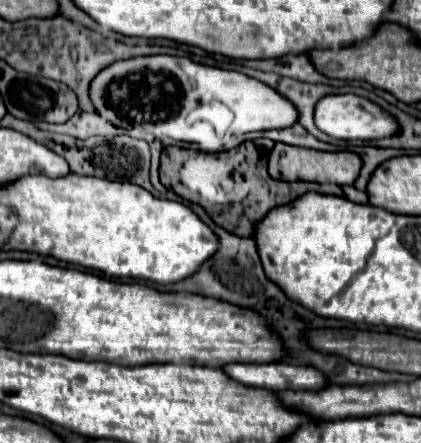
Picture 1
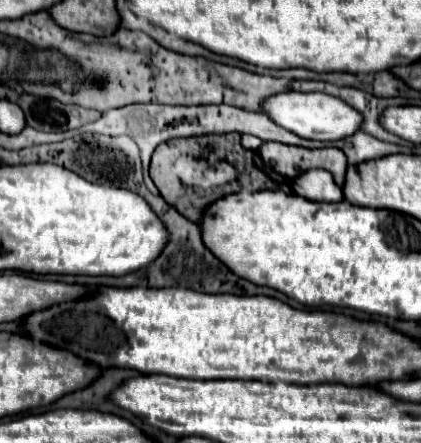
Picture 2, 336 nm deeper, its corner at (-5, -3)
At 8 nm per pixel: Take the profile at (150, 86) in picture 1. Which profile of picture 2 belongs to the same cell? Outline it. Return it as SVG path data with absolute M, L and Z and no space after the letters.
M297 91L281 93L265 101L265 113L273 121L277 121L277 125L305 139L317 139L317 141L337 141L337 139L351 137L363 125L363 119L361 119L363 115L355 107L327 93L297 93Z

